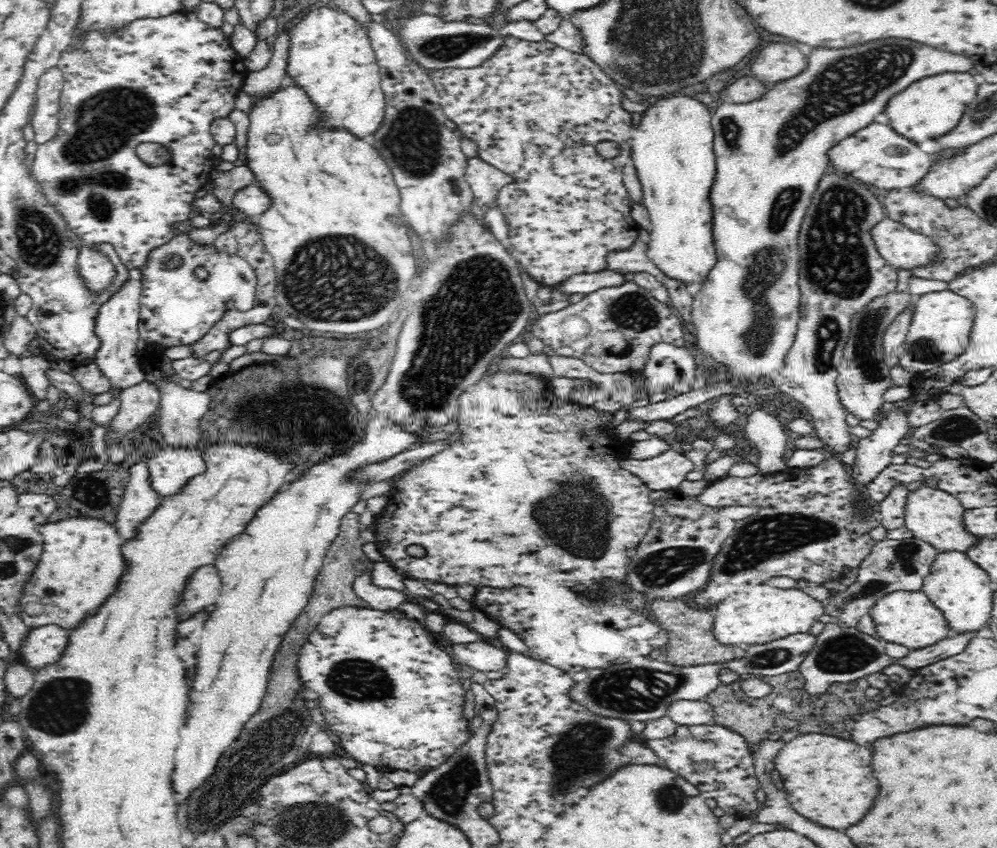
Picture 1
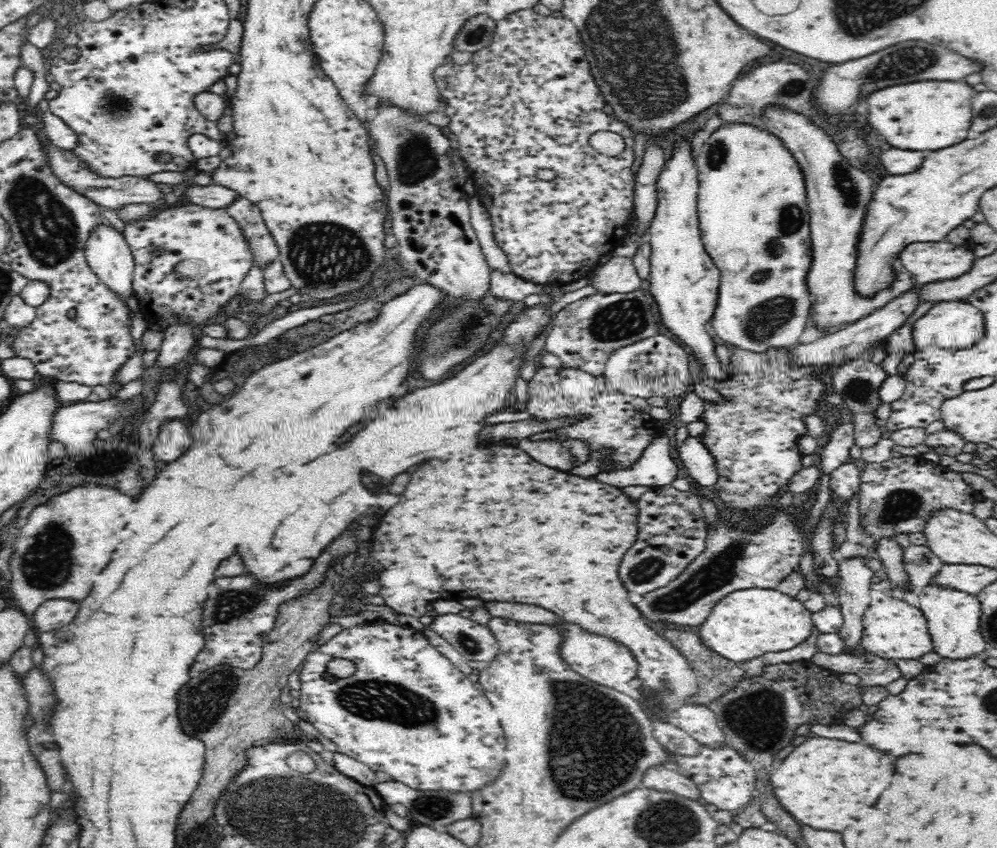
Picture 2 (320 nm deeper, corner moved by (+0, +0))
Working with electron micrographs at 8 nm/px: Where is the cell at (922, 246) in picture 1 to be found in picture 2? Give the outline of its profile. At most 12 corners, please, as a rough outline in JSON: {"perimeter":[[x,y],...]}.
{"perimeter":[[912,242],[897,258],[919,284],[970,270],[952,242]]}

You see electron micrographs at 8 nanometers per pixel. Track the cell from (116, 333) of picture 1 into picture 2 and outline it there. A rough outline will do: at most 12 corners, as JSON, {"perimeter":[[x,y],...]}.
{"perimeter":[[108,222],[86,243],[85,259],[129,310],[135,262]]}

